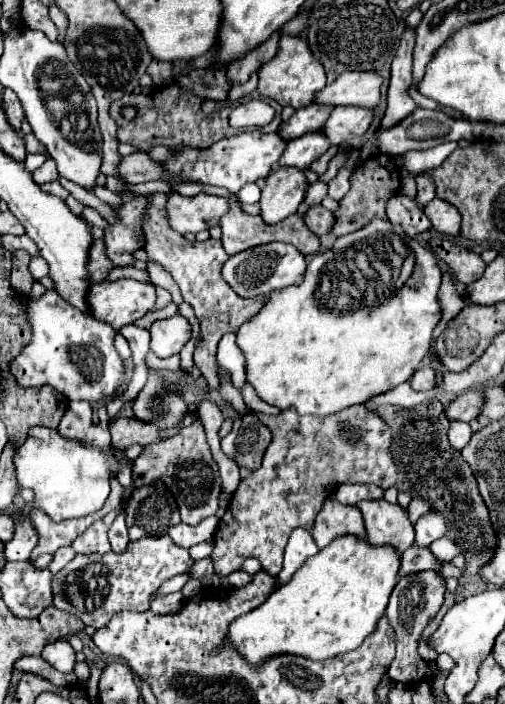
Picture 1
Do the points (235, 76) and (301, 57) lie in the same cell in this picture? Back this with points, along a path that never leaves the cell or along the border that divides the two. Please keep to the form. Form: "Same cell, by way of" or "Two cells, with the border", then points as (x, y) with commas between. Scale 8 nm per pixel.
Two cells, with the border (257, 72), (260, 70), (260, 67), (264, 65), (264, 63), (271, 61), (276, 56), (279, 47), (280, 34)

